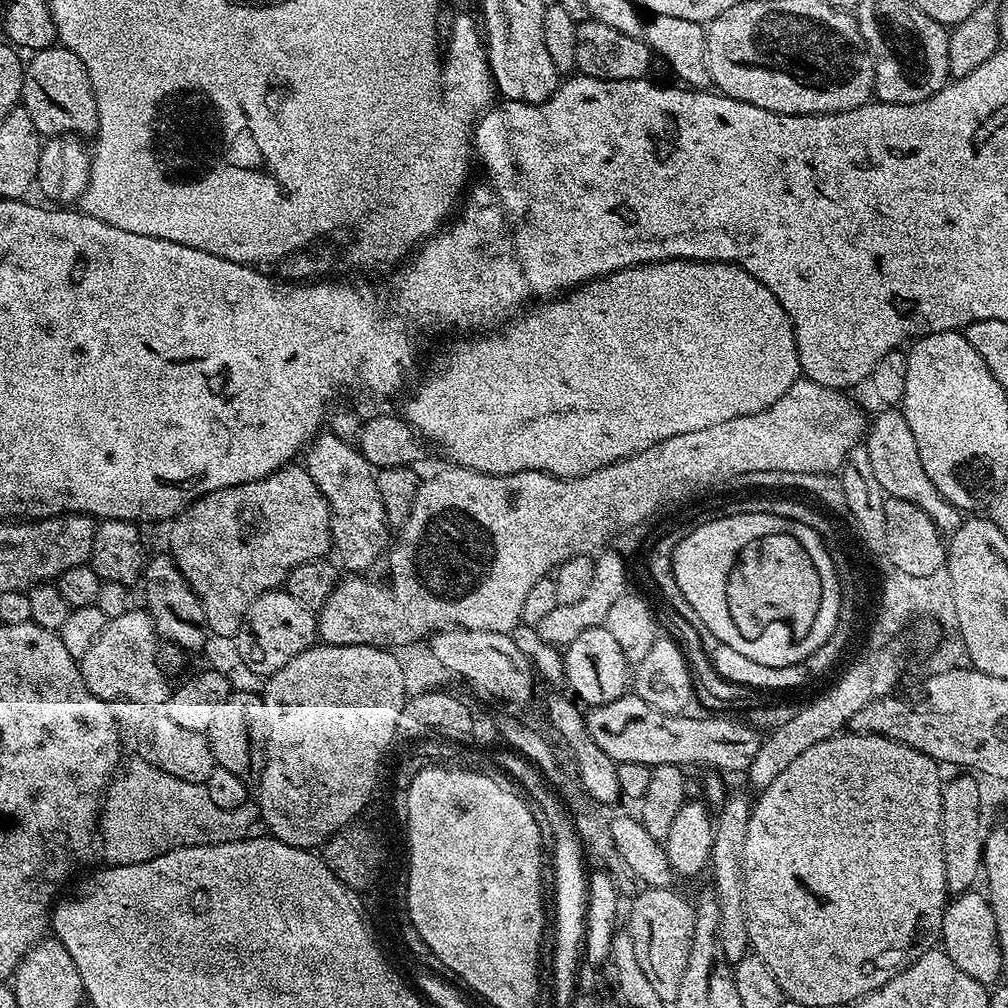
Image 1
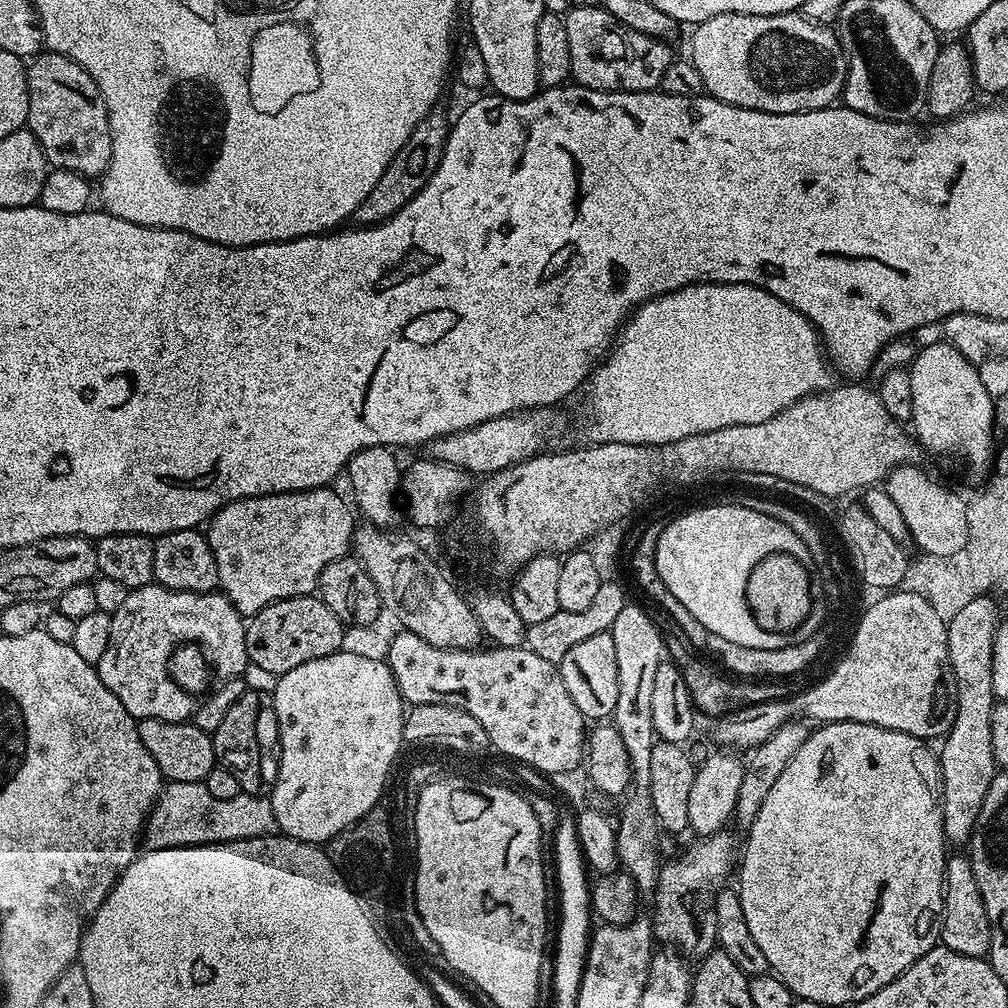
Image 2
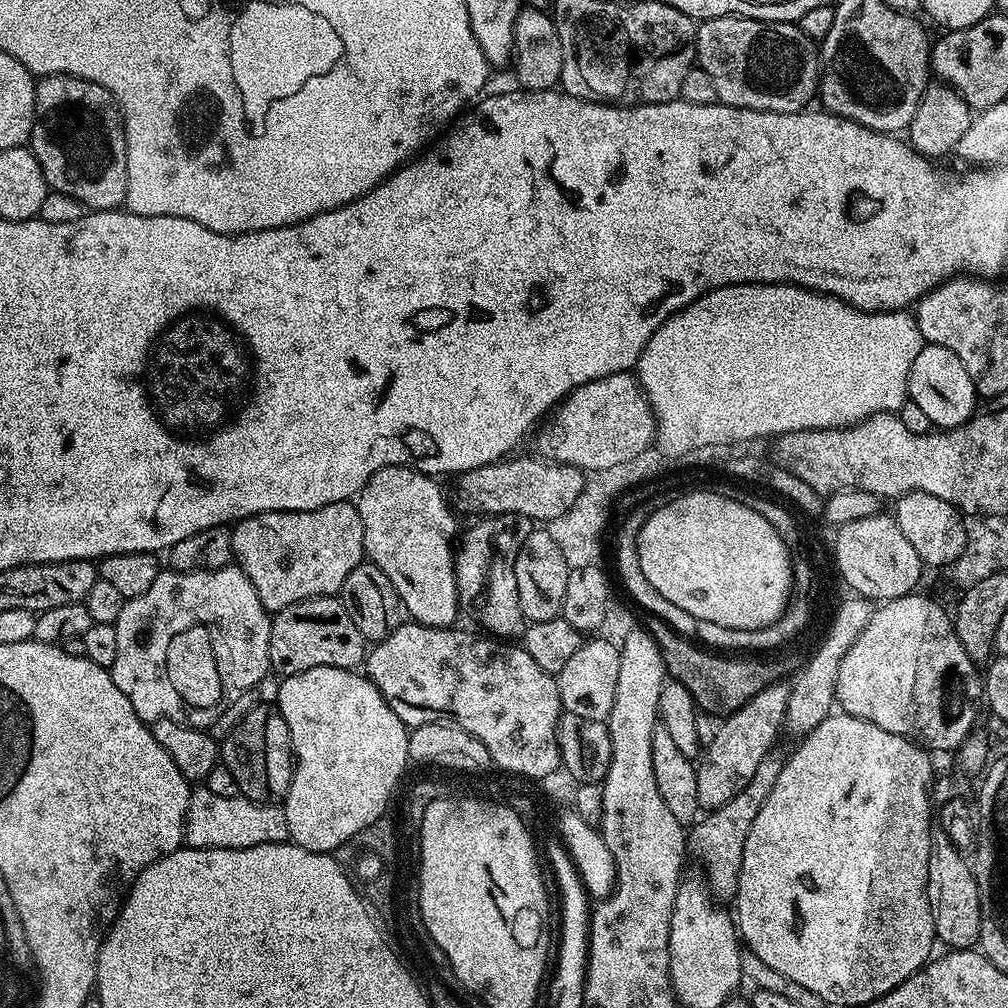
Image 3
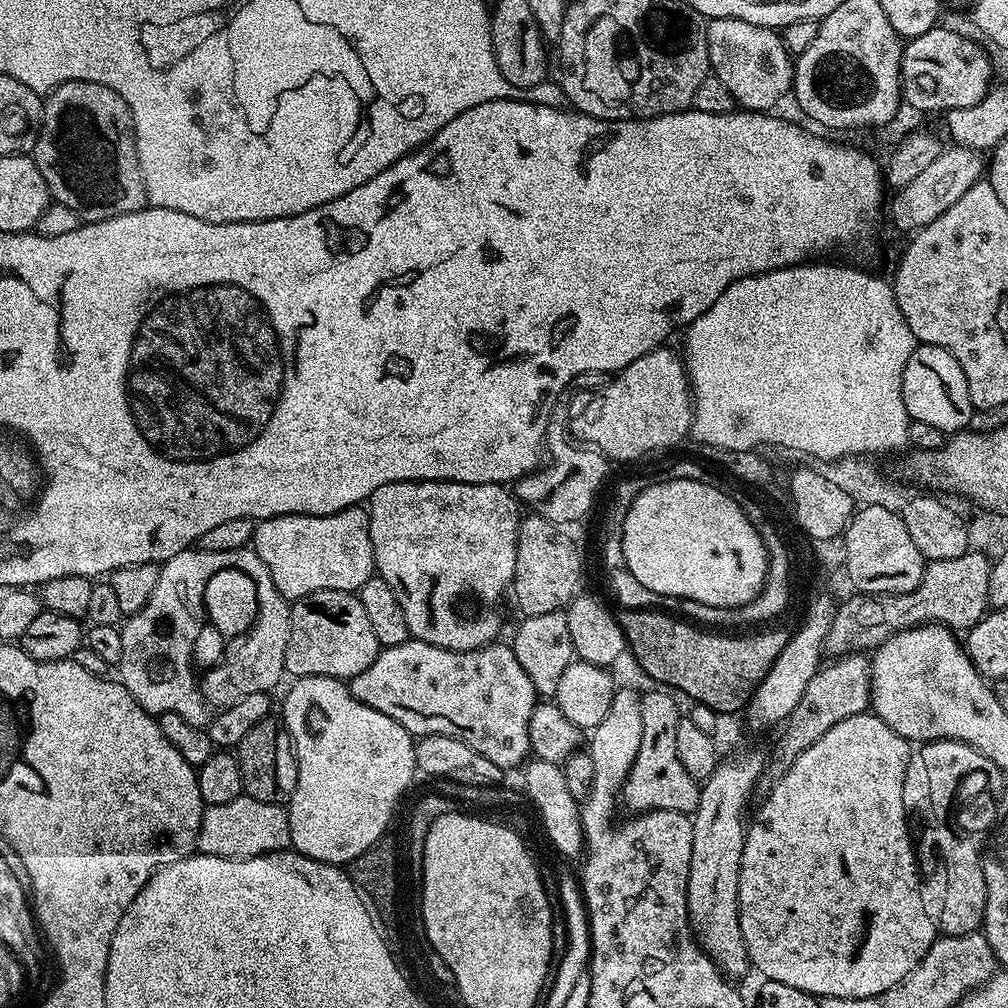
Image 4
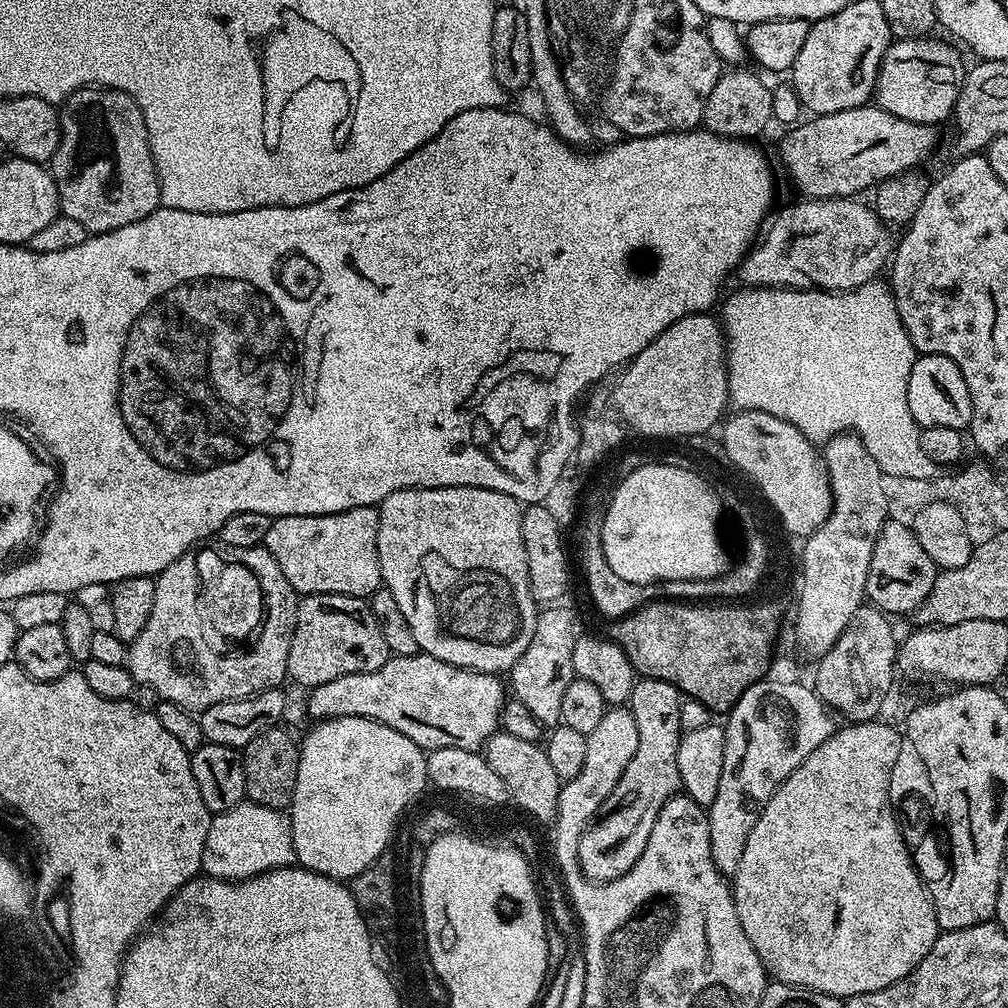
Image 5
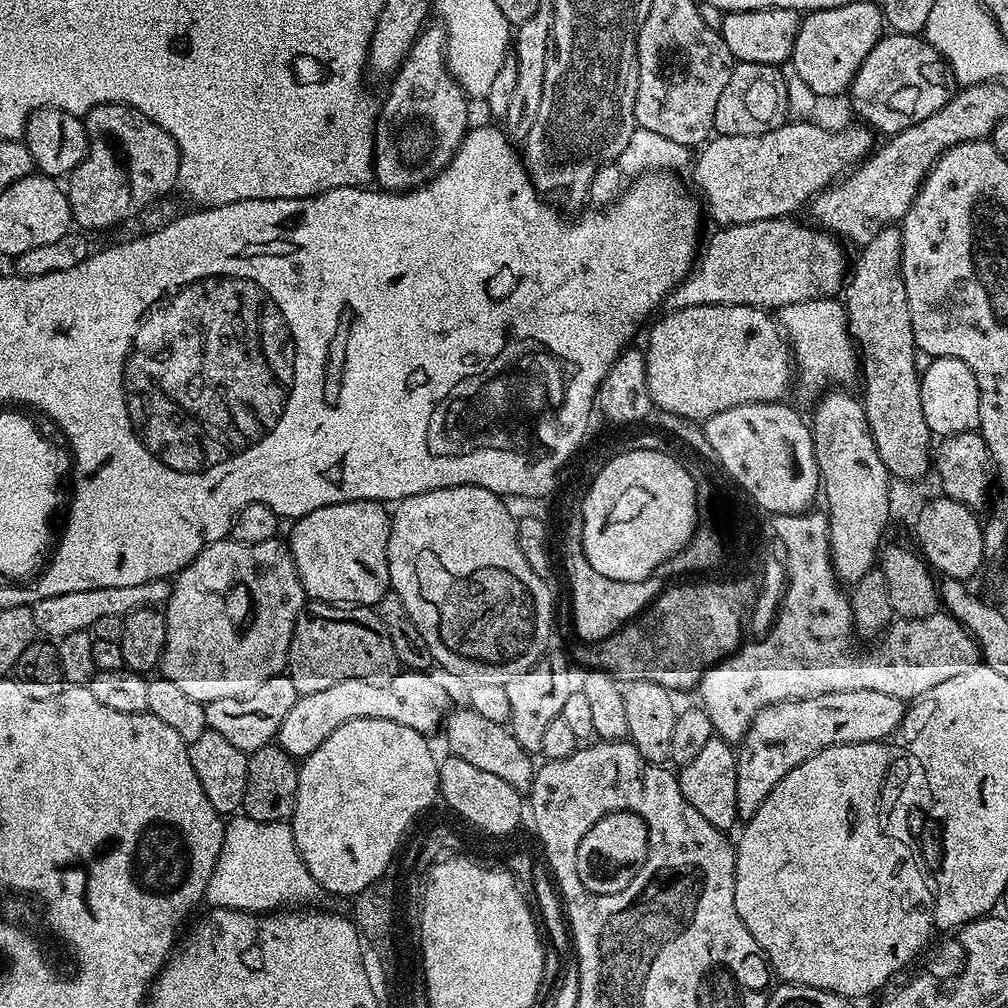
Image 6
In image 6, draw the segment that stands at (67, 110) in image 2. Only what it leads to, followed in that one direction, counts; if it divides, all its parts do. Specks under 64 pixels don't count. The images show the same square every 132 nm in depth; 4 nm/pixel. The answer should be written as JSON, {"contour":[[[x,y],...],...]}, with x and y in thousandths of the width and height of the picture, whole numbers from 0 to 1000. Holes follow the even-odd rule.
{"contour":[[[98,103],[83,112],[81,118],[87,134],[87,152],[65,179],[71,217],[76,227],[91,231],[115,226],[176,186],[177,145],[173,137],[169,137],[161,125],[149,121],[145,113],[128,103]]]}

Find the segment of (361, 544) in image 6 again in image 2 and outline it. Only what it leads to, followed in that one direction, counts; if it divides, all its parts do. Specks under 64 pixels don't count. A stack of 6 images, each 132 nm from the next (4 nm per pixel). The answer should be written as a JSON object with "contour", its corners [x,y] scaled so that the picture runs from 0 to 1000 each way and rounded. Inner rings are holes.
{"contour":[[[322,482],[299,488],[230,496],[223,504],[216,505],[210,513],[205,521],[204,531],[208,546],[212,550],[212,558],[216,562],[218,583],[240,612],[252,612],[256,605],[274,595],[311,590],[317,578],[319,565],[323,565],[327,558],[346,551],[355,516],[349,513],[350,501],[344,495],[341,497],[331,485],[332,483]]]}

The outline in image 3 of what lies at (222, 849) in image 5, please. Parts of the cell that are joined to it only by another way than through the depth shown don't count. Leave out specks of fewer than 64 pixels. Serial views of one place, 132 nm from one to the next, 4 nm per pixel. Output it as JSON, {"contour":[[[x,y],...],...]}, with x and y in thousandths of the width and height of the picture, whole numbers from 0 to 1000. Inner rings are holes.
{"contour":[[[205,780],[193,783],[187,801],[187,816],[183,819],[183,832],[188,841],[247,841],[257,837],[280,837],[287,832],[284,808],[273,797],[253,798],[240,789],[220,792],[208,788]]]}

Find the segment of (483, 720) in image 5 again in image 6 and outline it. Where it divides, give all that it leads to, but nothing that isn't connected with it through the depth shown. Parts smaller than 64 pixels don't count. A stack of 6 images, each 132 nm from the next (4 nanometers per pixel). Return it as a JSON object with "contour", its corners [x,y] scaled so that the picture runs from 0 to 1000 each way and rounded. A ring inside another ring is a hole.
{"contour":[[[397,665],[394,671],[388,671],[380,677],[347,673],[331,677],[331,681],[315,685],[313,688],[295,689],[291,702],[280,715],[273,737],[284,744],[284,748],[301,752],[315,744],[315,740],[319,740],[319,736],[323,736],[323,732],[335,724],[335,720],[363,712],[395,716],[395,720],[407,720],[407,724],[422,728],[429,728],[432,722],[434,725],[439,719],[442,709],[439,681],[425,667]]]}

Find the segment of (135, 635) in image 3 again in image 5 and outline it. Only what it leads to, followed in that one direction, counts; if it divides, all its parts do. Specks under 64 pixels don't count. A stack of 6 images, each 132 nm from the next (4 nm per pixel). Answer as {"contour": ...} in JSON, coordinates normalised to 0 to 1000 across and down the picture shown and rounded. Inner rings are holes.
{"contour":[[[217,538],[211,540],[211,544],[202,544],[206,542],[195,542],[190,544],[185,550],[181,550],[181,554],[177,554],[173,558],[169,558],[169,562],[165,562],[165,565],[161,565],[158,571],[154,572],[155,584],[153,585],[153,605],[149,605],[149,613],[145,617],[145,622],[141,625],[141,629],[137,629],[137,633],[131,635],[127,639],[127,658],[125,662],[129,670],[131,670],[135,675],[136,680],[138,680],[140,684],[148,683],[153,689],[159,690],[155,692],[158,692],[160,695],[181,700],[185,703],[185,705],[191,708],[197,708],[204,705],[204,703],[208,700],[212,700],[212,696],[221,695],[221,690],[233,690],[235,694],[239,694],[244,687],[251,690],[253,687],[263,687],[266,683],[273,683],[281,680],[281,675],[284,675],[284,672],[286,671],[286,650],[288,649],[288,637],[290,636],[290,626],[294,620],[294,600],[296,598],[296,588],[290,584],[288,577],[284,577],[284,569],[280,569],[280,565],[276,562],[276,558],[272,558],[272,554],[268,551],[265,544],[261,542],[257,544],[224,542],[223,540],[219,540]],[[238,609],[248,609],[248,611],[246,611],[246,615],[242,615],[242,613],[230,613],[230,619],[234,619],[234,621],[238,619],[238,621],[240,621],[240,625],[242,625],[242,617],[248,617],[248,615],[250,615],[250,617],[256,617],[256,619],[258,619],[258,617],[262,617],[262,615],[260,615],[260,611],[264,611],[264,609],[266,609],[266,619],[270,617],[270,623],[264,623],[264,617],[262,617],[262,629],[258,627],[258,629],[256,629],[256,635],[258,635],[258,631],[260,631],[262,635],[264,635],[264,633],[270,633],[270,635],[268,635],[268,645],[260,645],[260,649],[250,651],[250,653],[248,653],[248,659],[236,659],[236,663],[234,663],[236,667],[232,667],[232,663],[230,663],[230,661],[228,661],[228,667],[218,667],[218,665],[226,665],[226,663],[222,663],[222,661],[220,661],[220,663],[218,663],[218,661],[214,661],[214,659],[216,659],[216,651],[208,647],[208,631],[206,631],[206,625],[214,625],[214,629],[216,629],[216,633],[218,633],[218,629],[220,629],[218,619],[228,617],[228,613],[226,613],[226,611],[238,611]],[[196,671],[202,671],[202,673],[204,673],[202,677],[208,677],[208,679],[196,679]]]}

